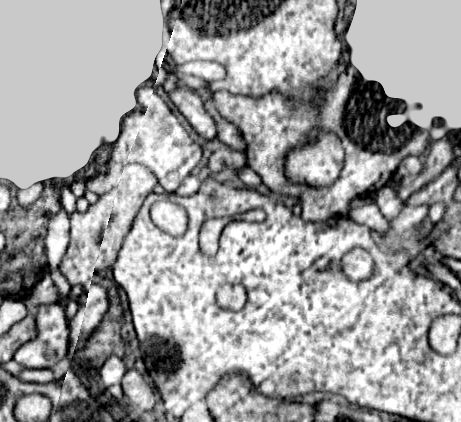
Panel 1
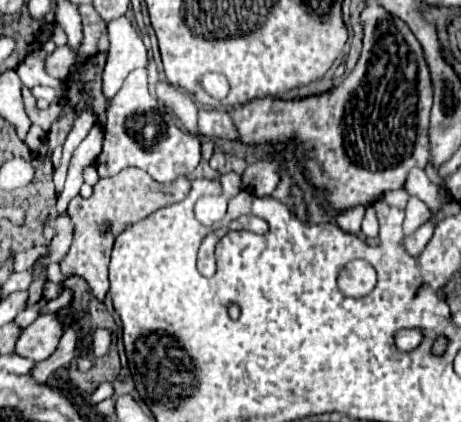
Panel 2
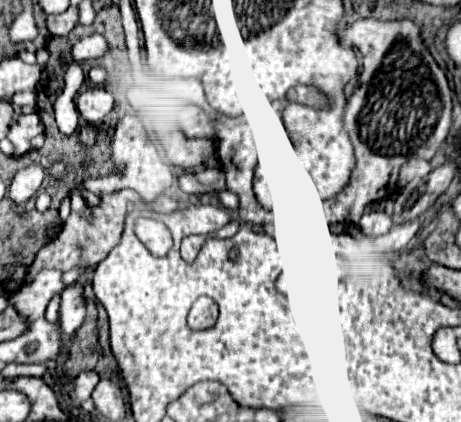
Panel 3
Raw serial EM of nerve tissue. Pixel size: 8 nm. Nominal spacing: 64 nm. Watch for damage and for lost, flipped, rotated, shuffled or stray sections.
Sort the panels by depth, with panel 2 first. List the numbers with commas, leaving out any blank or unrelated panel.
2, 1, 3

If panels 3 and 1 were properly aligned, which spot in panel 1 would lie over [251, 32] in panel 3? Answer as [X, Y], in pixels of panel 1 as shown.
[249, 23]

